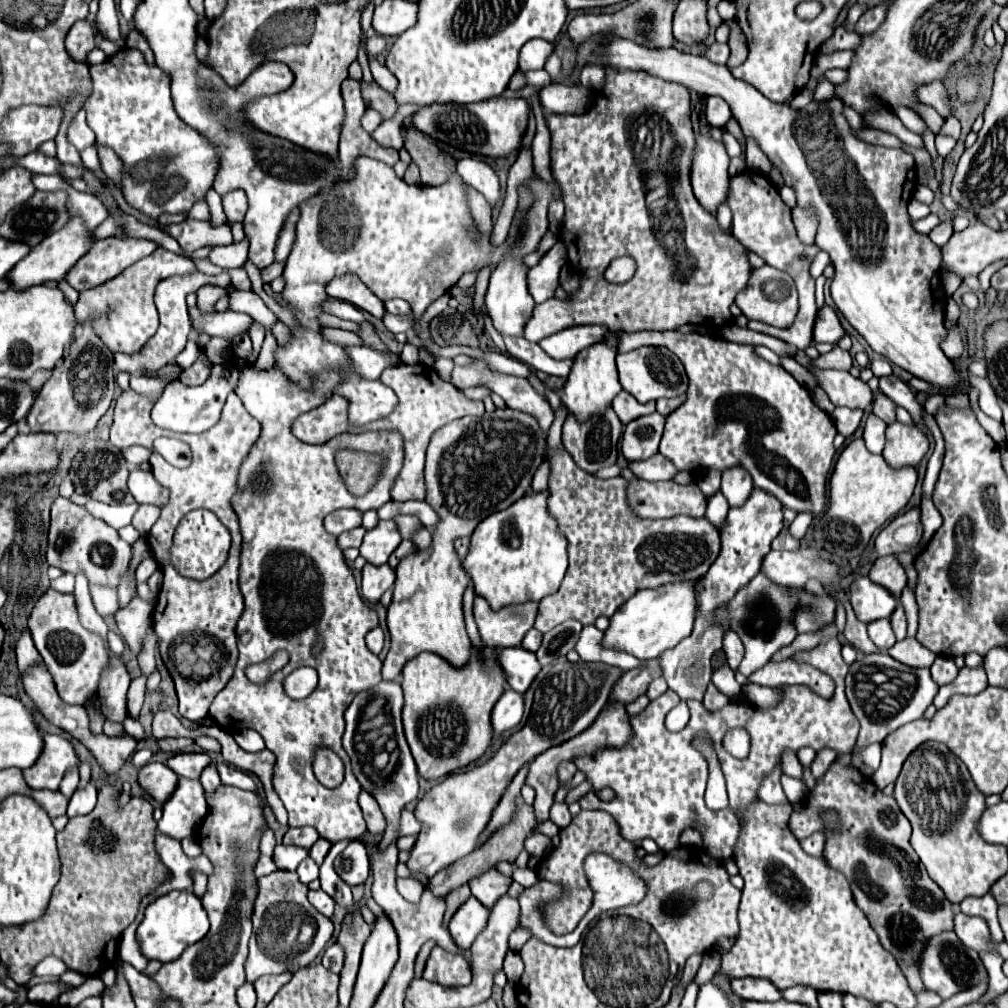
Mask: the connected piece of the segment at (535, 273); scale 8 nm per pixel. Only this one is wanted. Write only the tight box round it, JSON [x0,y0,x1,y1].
[526,242,566,302]

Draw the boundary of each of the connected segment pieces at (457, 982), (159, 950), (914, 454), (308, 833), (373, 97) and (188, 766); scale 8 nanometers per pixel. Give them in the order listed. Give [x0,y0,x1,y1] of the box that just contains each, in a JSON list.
[[422,946,472,986],[136,890,210,964],[882,422,928,468],[284,826,320,848],[360,80,398,120],[166,752,210,778]]

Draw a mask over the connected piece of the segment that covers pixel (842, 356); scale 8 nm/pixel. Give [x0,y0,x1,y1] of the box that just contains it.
[814,344,852,370]

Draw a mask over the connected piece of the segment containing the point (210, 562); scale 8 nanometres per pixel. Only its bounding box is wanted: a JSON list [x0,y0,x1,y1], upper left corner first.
[168,510,231,580]

